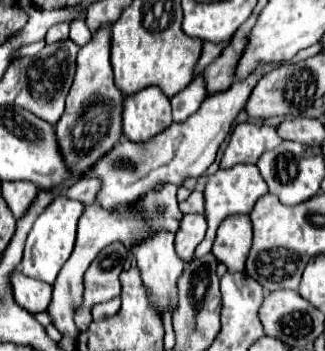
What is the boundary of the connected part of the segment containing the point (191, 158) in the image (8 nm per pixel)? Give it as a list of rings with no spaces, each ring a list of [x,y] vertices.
[[[263,65],[261,69],[257,69],[257,73],[253,73],[253,77],[249,77],[249,81],[235,81],[225,93],[217,93],[213,97],[207,97],[199,111],[193,113],[187,121],[183,121],[181,125],[171,125],[167,131],[159,133],[155,139],[147,141],[147,143],[133,143],[133,141],[125,141],[125,143],[117,143],[113,151],[109,151],[101,161],[97,161],[85,177],[101,177],[103,187],[97,195],[97,201],[105,207],[105,209],[113,209],[115,205],[121,203],[135,203],[141,195],[145,195],[149,189],[157,189],[161,183],[175,183],[175,185],[183,185],[185,177],[201,177],[205,173],[205,169],[215,161],[217,149],[221,145],[221,141],[225,139],[225,135],[231,129],[233,119],[237,117],[237,113],[245,107],[255,83],[259,81],[259,77],[263,75],[263,69],[267,65]]]

